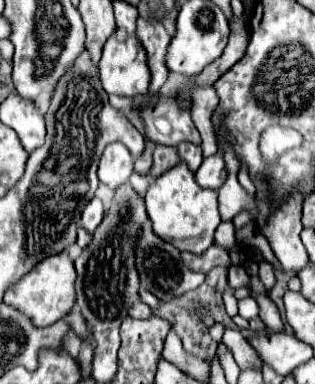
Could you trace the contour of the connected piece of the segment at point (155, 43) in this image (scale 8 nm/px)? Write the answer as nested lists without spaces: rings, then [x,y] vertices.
[[[139,18],[137,20],[137,38],[141,40],[143,48],[147,50],[149,68],[151,68],[151,88],[149,88],[149,92],[155,94],[155,92],[161,90],[161,86],[165,84],[167,74],[169,74],[169,68],[165,68],[165,56],[167,56],[171,36],[159,20]]]

